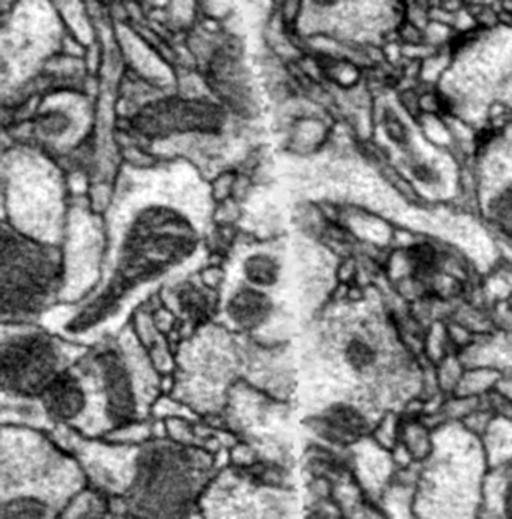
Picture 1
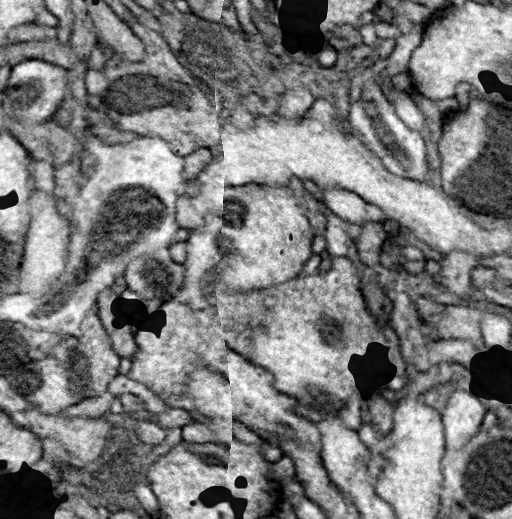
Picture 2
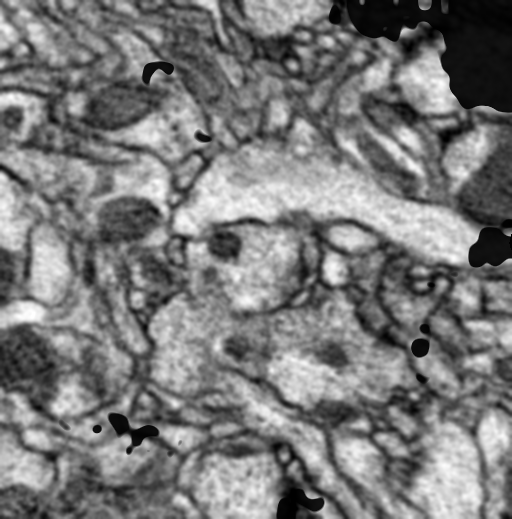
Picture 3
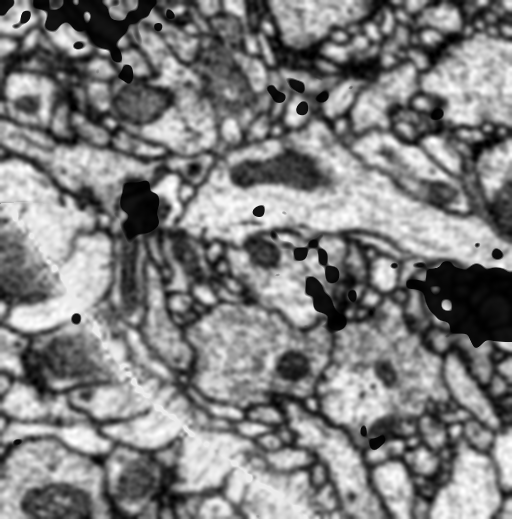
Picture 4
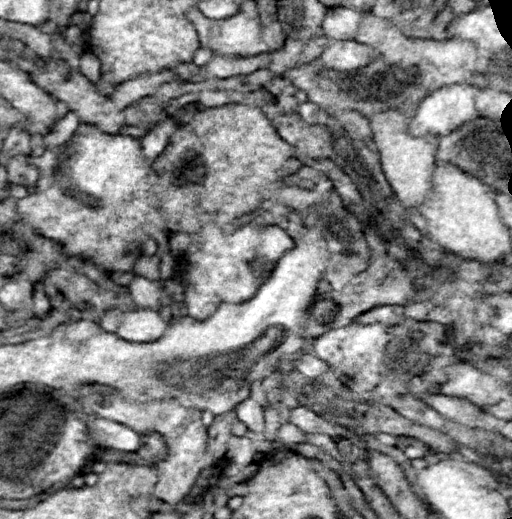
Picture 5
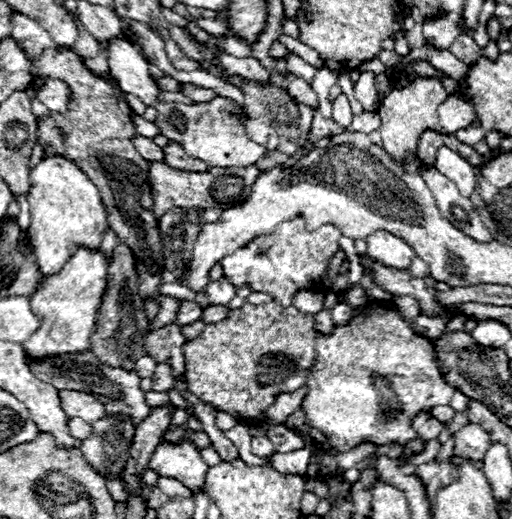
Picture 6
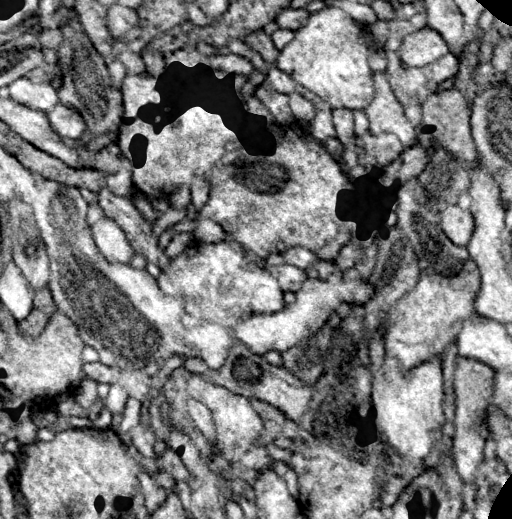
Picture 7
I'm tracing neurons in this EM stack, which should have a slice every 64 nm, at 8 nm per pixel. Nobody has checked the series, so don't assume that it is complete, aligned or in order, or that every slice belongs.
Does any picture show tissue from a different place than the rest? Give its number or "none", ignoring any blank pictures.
none

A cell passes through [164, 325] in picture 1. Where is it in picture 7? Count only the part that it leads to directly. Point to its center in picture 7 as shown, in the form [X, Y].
[320, 268]

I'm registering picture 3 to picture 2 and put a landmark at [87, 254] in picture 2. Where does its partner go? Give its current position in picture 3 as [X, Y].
[90, 258]

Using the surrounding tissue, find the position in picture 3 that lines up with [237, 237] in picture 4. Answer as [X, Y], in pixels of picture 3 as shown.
[198, 232]

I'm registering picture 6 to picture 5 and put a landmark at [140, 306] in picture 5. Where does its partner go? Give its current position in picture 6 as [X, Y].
[379, 265]

